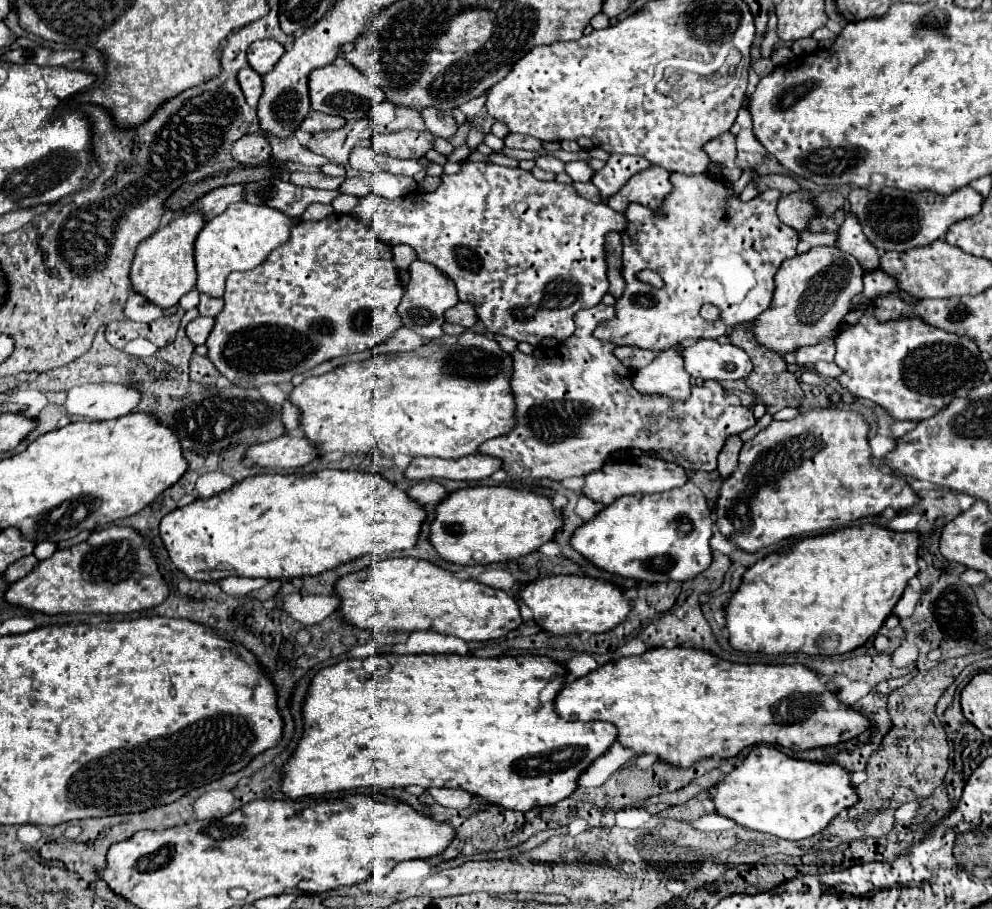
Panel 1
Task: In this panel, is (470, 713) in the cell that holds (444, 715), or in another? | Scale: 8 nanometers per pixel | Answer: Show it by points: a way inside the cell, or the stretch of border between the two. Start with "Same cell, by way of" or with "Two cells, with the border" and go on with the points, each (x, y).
Same cell, by way of (457, 714)

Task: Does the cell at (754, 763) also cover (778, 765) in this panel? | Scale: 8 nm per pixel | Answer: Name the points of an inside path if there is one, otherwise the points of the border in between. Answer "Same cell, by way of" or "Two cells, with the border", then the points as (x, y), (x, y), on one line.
Same cell, by way of (760, 778)

